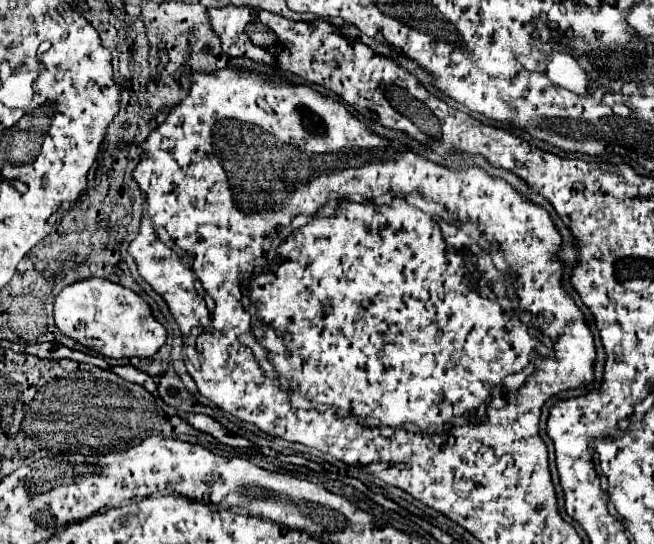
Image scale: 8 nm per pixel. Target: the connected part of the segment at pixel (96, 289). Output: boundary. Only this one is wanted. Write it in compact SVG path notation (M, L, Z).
M95 276L65 286L59 296L55 296L53 318L65 336L87 348L101 350L103 356L115 360L133 356L149 358L165 344L167 338L165 328L151 316L149 304L139 294L121 284Z

